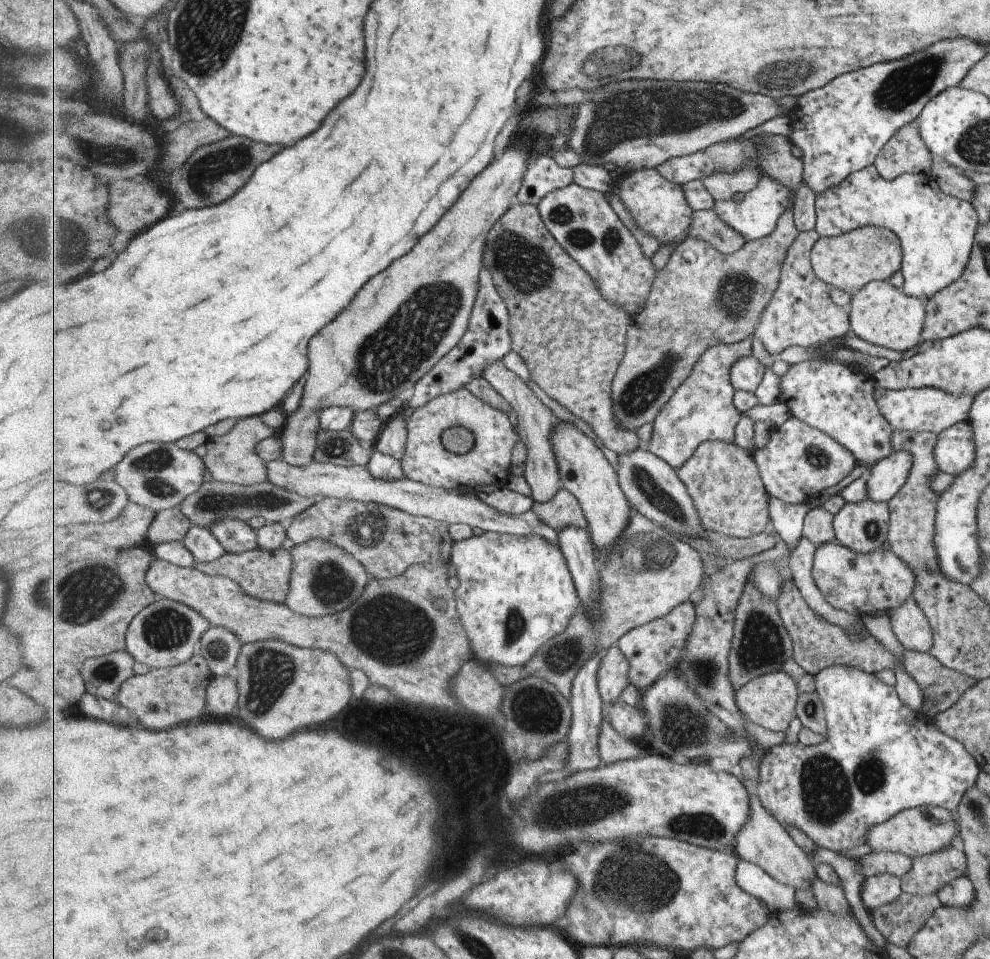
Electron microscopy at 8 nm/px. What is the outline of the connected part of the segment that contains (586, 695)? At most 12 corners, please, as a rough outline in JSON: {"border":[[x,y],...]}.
{"border":[[604,656],[588,660],[570,696],[567,735],[571,774],[599,769],[605,720],[598,670]]}

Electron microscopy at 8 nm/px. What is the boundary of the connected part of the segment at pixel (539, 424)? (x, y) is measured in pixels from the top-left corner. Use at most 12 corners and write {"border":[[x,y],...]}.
{"border":[[503,362],[482,374],[512,407],[528,450],[534,502],[563,488],[550,433],[557,420]]}

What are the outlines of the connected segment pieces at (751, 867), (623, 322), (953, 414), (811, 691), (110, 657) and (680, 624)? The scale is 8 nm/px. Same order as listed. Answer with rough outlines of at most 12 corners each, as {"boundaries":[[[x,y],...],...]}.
{"boundaries":[[[740,859],[737,880],[771,914],[800,905],[797,890]],[[538,205],[491,229],[484,264],[532,380],[617,456],[633,320]],[[874,387],[893,430],[935,434],[967,420],[970,394]],[[812,674],[797,679],[798,708],[785,730],[785,744],[797,743],[802,727],[825,733],[821,699]],[[127,649],[91,657],[67,690],[117,699],[136,675]],[[685,601],[619,640],[647,690],[681,662],[697,615]]]}

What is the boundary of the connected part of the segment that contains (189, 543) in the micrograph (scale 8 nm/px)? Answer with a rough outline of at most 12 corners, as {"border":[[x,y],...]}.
{"border":[[192,525],[183,543],[196,564],[228,553],[209,528]]}

